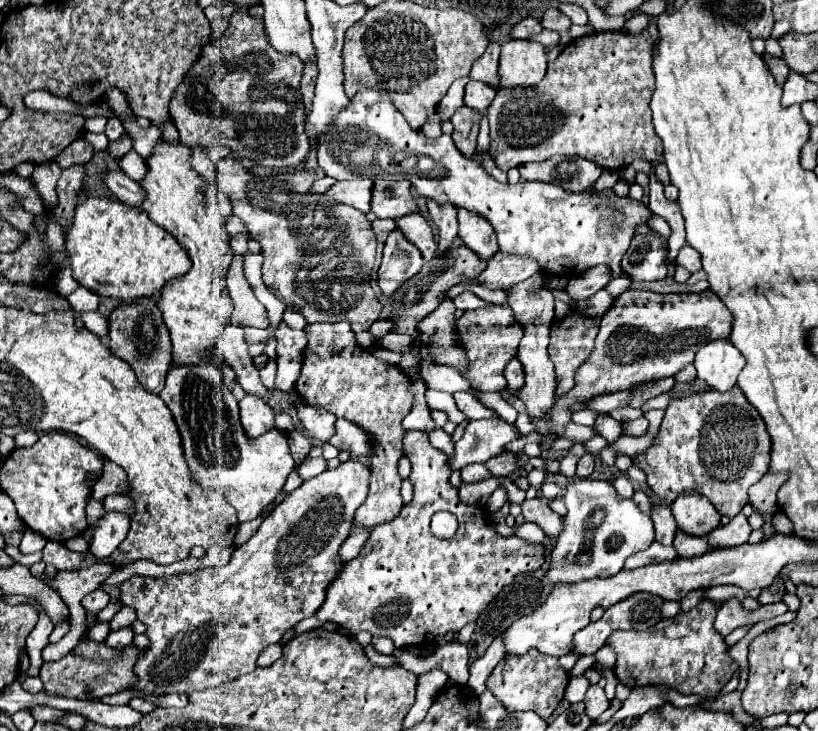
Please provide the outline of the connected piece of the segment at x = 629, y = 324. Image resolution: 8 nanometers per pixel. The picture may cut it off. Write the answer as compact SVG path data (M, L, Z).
M625 291L601 317L595 347L585 363L577 369L575 387L551 407L551 425L563 427L571 423L571 407L603 393L633 389L637 385L673 377L687 367L695 353L709 341L729 337L731 313L717 293L651 293Z

